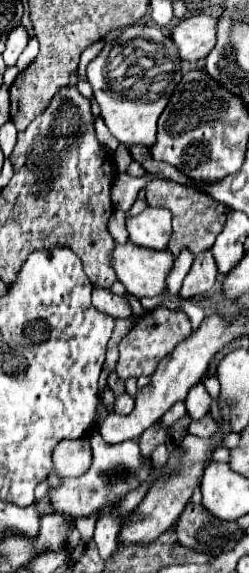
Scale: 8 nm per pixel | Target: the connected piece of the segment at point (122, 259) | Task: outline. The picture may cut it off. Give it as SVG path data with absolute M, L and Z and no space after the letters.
M132 241L116 245L112 253L112 267L118 281L136 297L158 297L168 293L166 277L174 261L176 257L170 251L144 249Z

